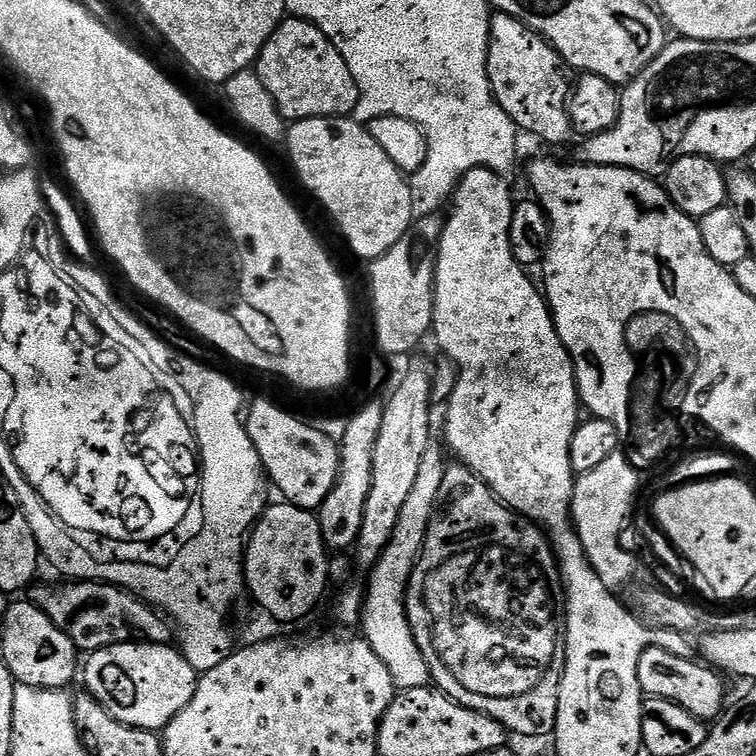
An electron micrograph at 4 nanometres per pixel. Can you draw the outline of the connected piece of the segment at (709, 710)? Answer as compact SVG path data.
M646 648L638 662L638 682L641 693L658 700L669 700L682 710L694 714L694 718L705 722L715 721L724 711L724 684L721 673L697 662L695 659L675 657L664 650Z

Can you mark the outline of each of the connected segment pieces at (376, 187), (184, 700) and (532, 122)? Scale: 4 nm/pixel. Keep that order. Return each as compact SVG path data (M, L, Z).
M343 116L308 117L297 120L287 129L286 145L292 155L292 164L300 175L300 180L320 199L320 204L336 219L342 235L348 244L365 262L376 260L394 242L398 242L407 234L414 219L410 190L405 173L390 160L382 147L371 137L367 127Z
M112 644L91 653L87 660L88 665L82 668L83 687L113 718L131 728L144 728L147 732L159 733L190 703L196 693L198 673L194 666L186 662L183 652L167 644Z
M496 12L490 22L488 73L498 106L510 114L521 133L529 132L548 144L564 144L574 136L568 112L574 84L568 81L568 65L547 40L505 12Z

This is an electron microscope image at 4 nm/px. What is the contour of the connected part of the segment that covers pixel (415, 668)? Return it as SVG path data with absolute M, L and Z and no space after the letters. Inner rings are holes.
M436 414L432 418L430 442L426 442L426 454L422 454L422 462L418 465L414 490L410 490L410 494L406 497L402 514L398 514L398 526L394 526L394 534L385 546L384 553L376 559L367 573L368 588L363 589L362 635L374 650L374 654L382 658L386 670L390 670L390 678L394 678L397 689L400 690L427 688L430 684L430 670L426 666L424 652L412 633L406 601L408 583L413 572L417 571L424 542L428 539L428 527L436 510L439 487L442 486L442 478L446 473L444 456L446 457L444 418L443 415Z

